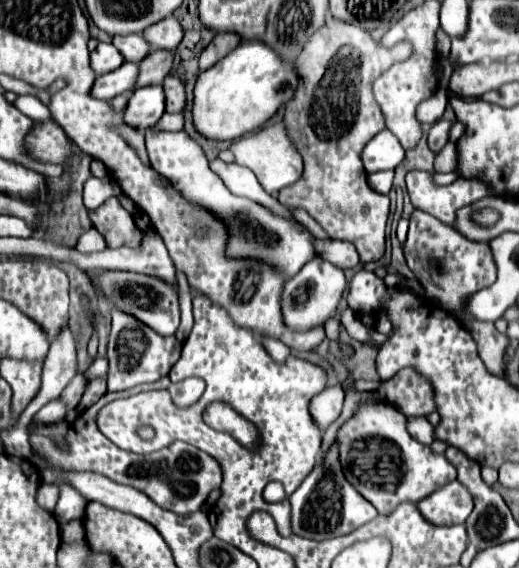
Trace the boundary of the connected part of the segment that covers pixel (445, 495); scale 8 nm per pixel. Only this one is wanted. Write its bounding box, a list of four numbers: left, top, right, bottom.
[418,479,474,525]

